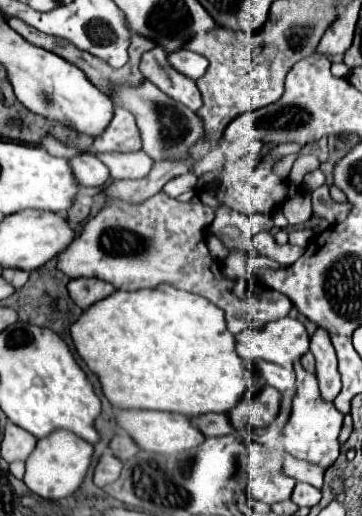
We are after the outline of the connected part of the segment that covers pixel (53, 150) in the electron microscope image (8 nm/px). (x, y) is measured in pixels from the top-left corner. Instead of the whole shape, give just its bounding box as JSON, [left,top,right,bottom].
[40,136,82,158]

